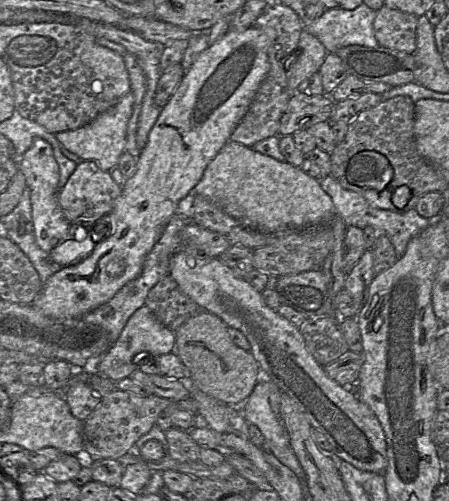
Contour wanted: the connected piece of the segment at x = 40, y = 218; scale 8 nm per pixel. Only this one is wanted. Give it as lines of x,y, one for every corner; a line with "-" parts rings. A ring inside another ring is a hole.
36,138
20,158
18,170
25,176
26,185
30,189
35,242
41,250
50,253
60,241
64,240
71,226
58,203
59,166
54,158
52,146
44,139

